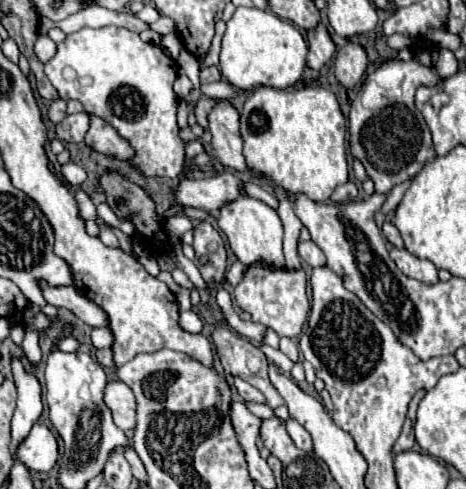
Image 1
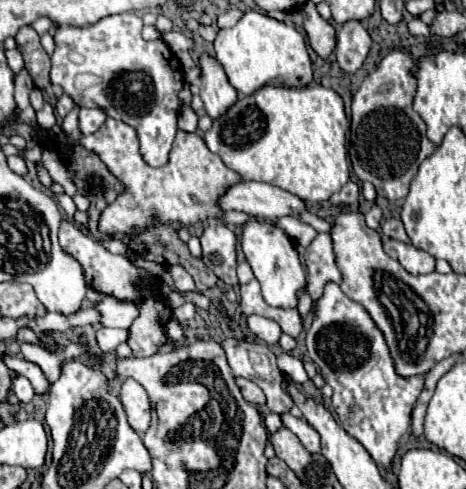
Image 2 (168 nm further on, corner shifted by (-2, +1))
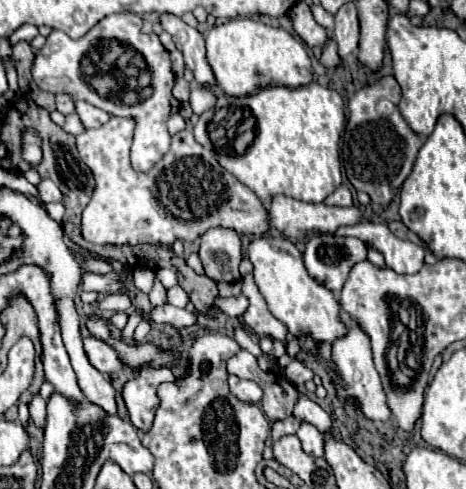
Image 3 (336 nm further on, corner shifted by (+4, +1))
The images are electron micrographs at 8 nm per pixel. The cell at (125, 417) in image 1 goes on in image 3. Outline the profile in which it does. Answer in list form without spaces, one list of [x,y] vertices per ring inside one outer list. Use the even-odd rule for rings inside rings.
[[[144,367],[136,379],[130,379],[124,387],[124,401],[130,413],[130,421],[136,429],[150,431],[154,415],[158,409],[158,385],[174,383],[174,373],[170,369],[150,369]]]

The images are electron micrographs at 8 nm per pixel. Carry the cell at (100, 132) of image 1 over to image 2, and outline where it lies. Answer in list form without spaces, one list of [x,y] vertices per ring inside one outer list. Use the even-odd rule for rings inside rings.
[[[106,119],[106,123],[92,135],[82,137],[80,145],[98,153],[106,167],[124,183],[126,193],[106,207],[100,219],[100,231],[104,233],[138,233],[148,229],[154,219],[162,223],[180,223],[184,227],[198,221],[218,217],[222,211],[216,199],[226,191],[226,187],[240,181],[240,175],[224,167],[222,159],[212,153],[198,133],[178,131],[176,145],[172,149],[172,159],[168,167],[148,167],[140,155],[140,143],[136,131],[124,121]]]

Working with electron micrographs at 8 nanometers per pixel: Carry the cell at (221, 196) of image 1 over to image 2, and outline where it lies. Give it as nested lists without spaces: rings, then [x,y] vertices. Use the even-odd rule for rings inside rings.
[[[240,181],[230,185],[224,195],[218,197],[222,211],[244,211],[260,219],[278,219],[284,215],[298,217],[304,209],[304,201],[280,187],[258,183],[258,181]]]

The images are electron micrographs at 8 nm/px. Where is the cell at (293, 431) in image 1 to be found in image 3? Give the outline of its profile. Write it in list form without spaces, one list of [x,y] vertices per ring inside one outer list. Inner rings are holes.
[[[302,423],[296,435],[302,441],[302,447],[308,455],[312,455],[312,457],[322,457],[324,455],[324,435],[314,425]]]

